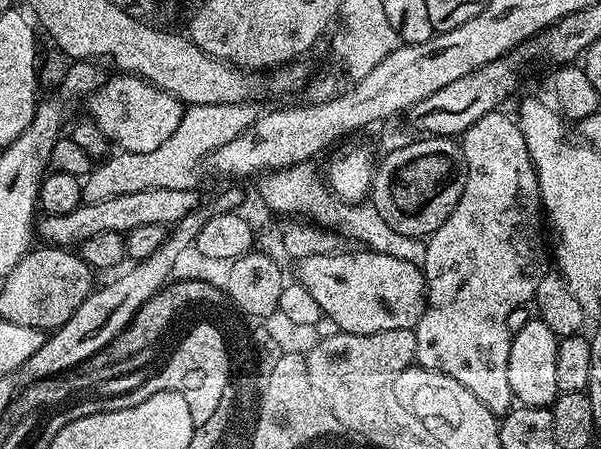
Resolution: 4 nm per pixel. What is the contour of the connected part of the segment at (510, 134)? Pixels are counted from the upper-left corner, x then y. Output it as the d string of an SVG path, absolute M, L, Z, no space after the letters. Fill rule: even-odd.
M501 110L490 111L484 117L480 117L480 121L476 121L461 136L460 146L466 158L464 193L460 197L456 209L452 209L448 221L444 221L444 225L440 225L440 229L436 229L433 235L425 240L427 259L424 261L421 268L426 277L426 308L422 310L420 321L412 328L414 336L416 337L415 360L417 366L439 371L448 377L452 377L456 381L460 381L460 385L464 385L464 389L470 390L474 396L480 397L480 401L484 401L484 405L488 405L488 409L495 417L505 415L515 402L515 397L512 393L512 385L508 385L508 353L510 352L510 340L512 338L510 330L508 329L508 313L512 313L512 309L529 304L534 298L540 281L548 274L548 267L546 267L548 243L547 240L546 243L542 240L542 227L544 231L544 208L542 205L542 197L538 193L538 173L534 169L534 163L530 160L530 147L526 143L525 130L523 130L519 124L517 127L508 116L502 114L503 112Z

